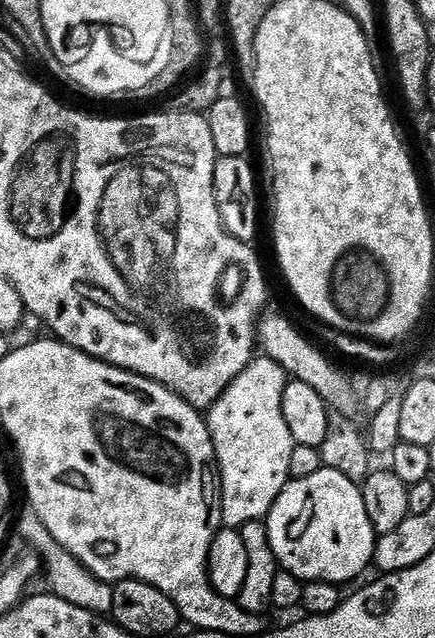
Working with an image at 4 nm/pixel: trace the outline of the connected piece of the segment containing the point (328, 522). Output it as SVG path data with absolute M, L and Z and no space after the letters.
M322 467L313 477L291 479L287 488L279 494L273 509L265 520L269 533L269 545L277 557L280 568L296 575L308 583L333 583L344 585L355 579L368 566L372 566L375 557L377 536L365 513L365 501L360 486L349 481L345 473L337 473L328 467Z

